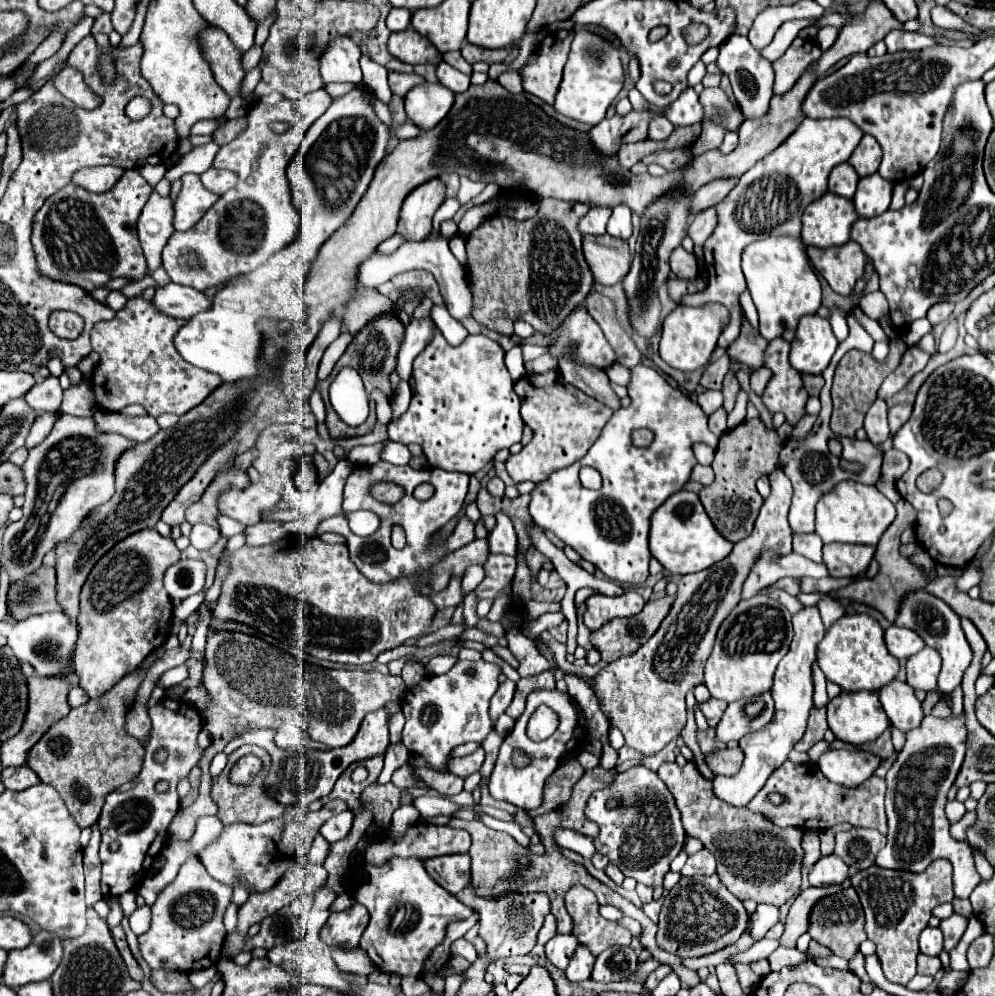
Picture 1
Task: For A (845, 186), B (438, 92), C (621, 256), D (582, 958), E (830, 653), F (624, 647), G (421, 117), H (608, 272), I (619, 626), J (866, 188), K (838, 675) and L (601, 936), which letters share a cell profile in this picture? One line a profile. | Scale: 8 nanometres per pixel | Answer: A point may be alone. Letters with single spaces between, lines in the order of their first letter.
A
B G
C H
D
E K
F I
J
L

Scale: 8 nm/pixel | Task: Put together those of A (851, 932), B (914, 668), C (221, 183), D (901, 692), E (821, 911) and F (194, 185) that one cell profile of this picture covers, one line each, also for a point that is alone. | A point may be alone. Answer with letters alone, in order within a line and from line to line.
A E
B
C
D
F

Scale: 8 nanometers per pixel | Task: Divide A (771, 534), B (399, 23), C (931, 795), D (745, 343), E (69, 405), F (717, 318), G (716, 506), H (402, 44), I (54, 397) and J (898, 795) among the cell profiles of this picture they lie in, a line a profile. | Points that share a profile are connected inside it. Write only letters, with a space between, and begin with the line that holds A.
A
B
C J
D
E
F
G
H
I

